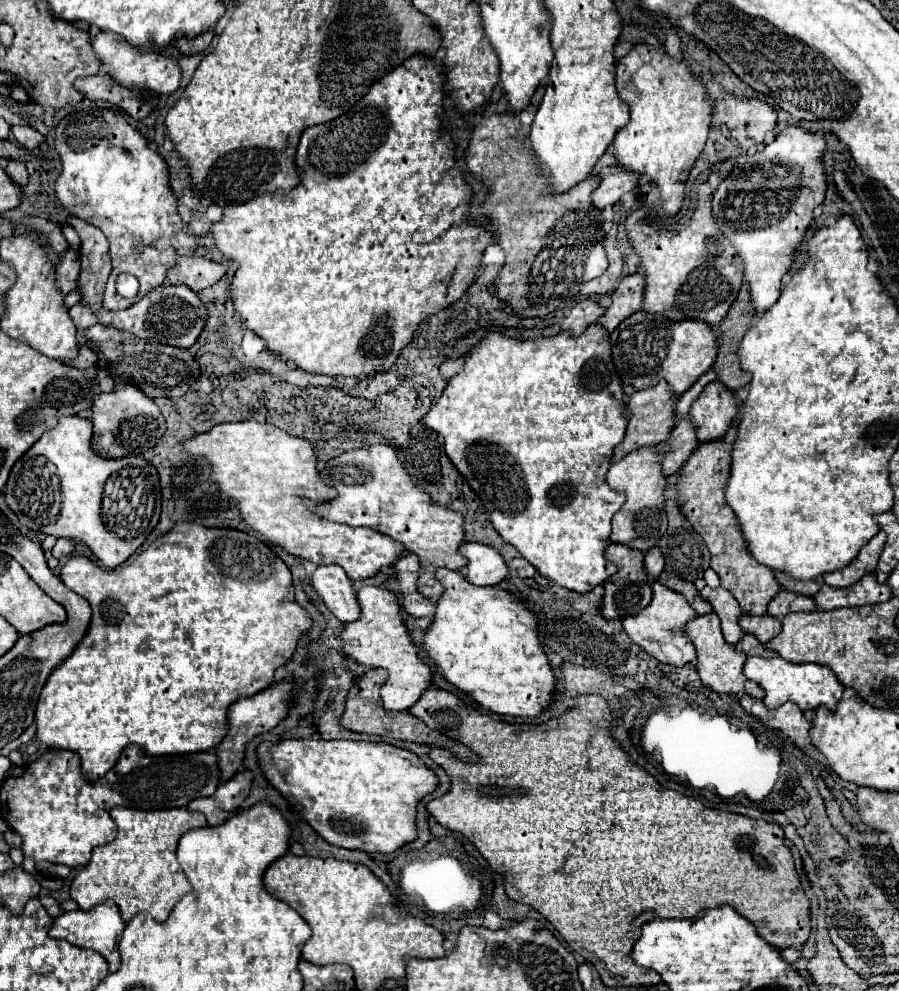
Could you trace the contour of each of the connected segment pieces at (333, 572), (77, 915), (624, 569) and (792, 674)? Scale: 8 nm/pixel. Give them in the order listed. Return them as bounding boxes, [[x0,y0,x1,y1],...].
[[309,565,359,623],[49,901,125,973],[601,543,651,621],[743,657,843,711]]

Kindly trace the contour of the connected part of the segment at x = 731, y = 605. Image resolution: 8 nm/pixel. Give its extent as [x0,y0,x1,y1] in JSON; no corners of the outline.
[699,585,743,645]

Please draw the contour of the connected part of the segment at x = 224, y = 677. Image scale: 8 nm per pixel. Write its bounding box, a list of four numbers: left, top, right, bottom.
[35,523,311,781]

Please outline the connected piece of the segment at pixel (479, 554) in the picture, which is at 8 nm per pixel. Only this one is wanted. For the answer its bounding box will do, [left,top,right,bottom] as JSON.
[459,543,507,585]

